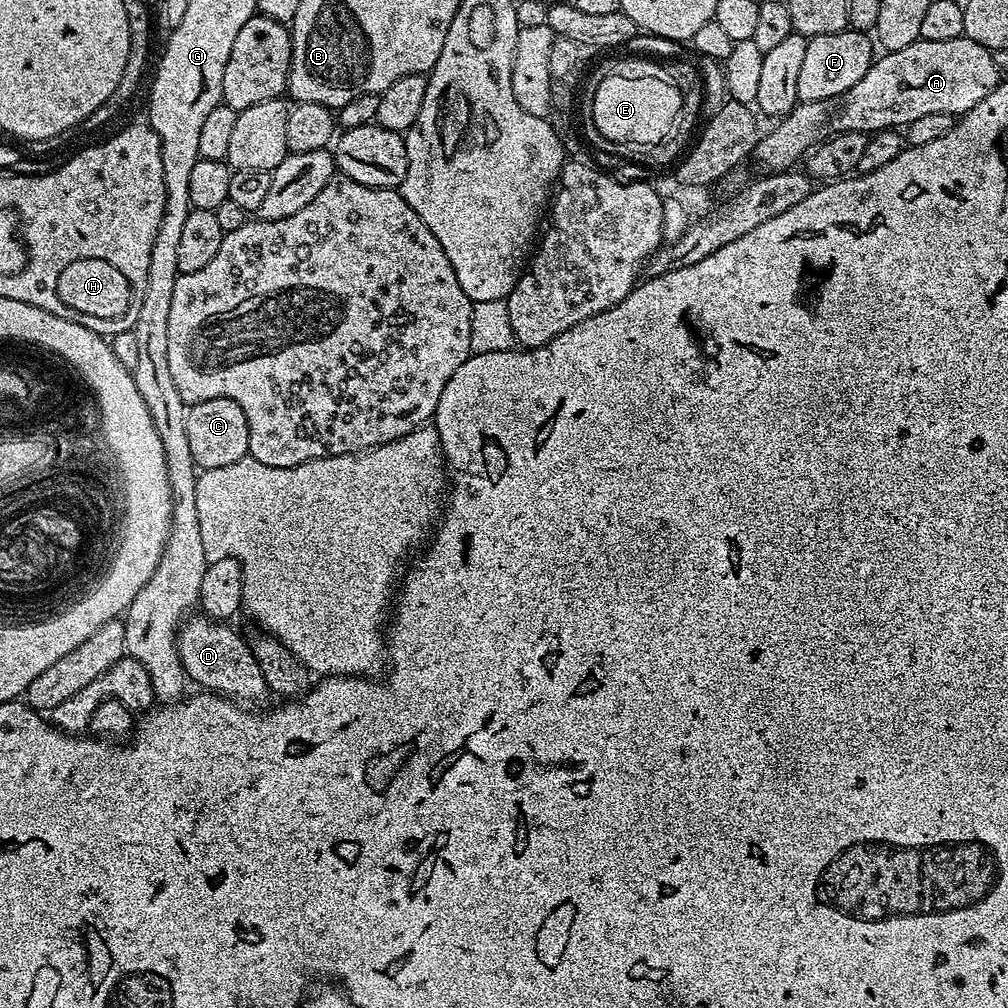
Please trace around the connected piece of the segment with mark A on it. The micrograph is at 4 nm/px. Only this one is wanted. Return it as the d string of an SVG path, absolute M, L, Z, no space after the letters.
M965 35L950 38L947 42L926 42L918 39L910 46L902 46L902 50L884 52L881 60L880 57L873 59L870 70L866 70L859 82L844 95L818 102L805 100L797 103L787 116L777 119L773 123L776 125L769 132L765 131L756 143L754 161L761 168L761 173L786 172L795 169L809 150L839 132L871 134L887 128L900 130L914 122L914 118L922 118L925 114L950 114L959 118L974 106L978 106L978 102L982 102L982 98L986 98L986 94L990 94L990 90L1000 84L1002 73L998 66L994 66L992 53L992 49Z

